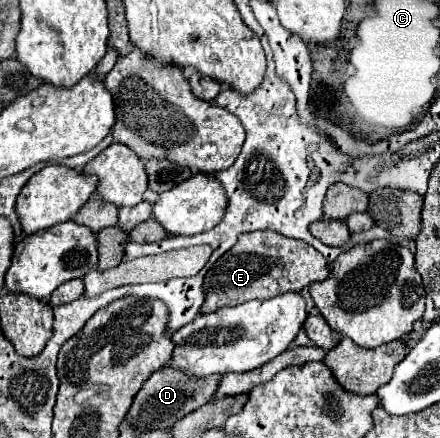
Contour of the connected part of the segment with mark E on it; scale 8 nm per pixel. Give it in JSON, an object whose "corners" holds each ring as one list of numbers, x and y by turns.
{"corners":[[276,231,242,233,236,245,224,253,204,277,206,301,200,309,202,315,222,307,234,307,252,299,272,299,284,293,298,293,306,285,328,279,326,259,308,243,278,235]]}

